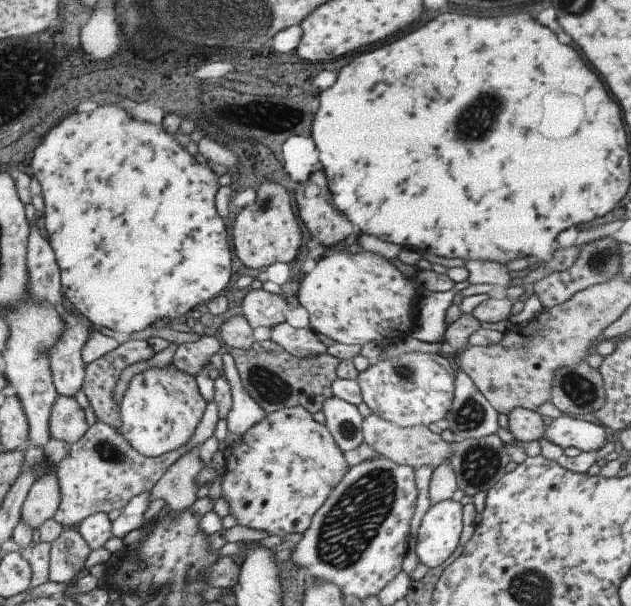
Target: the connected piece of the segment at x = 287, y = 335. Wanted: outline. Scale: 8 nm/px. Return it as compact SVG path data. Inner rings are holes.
M285 321L271 329L270 337L291 355L304 360L327 353L327 345L321 339L317 340L317 332L312 328L298 328Z

